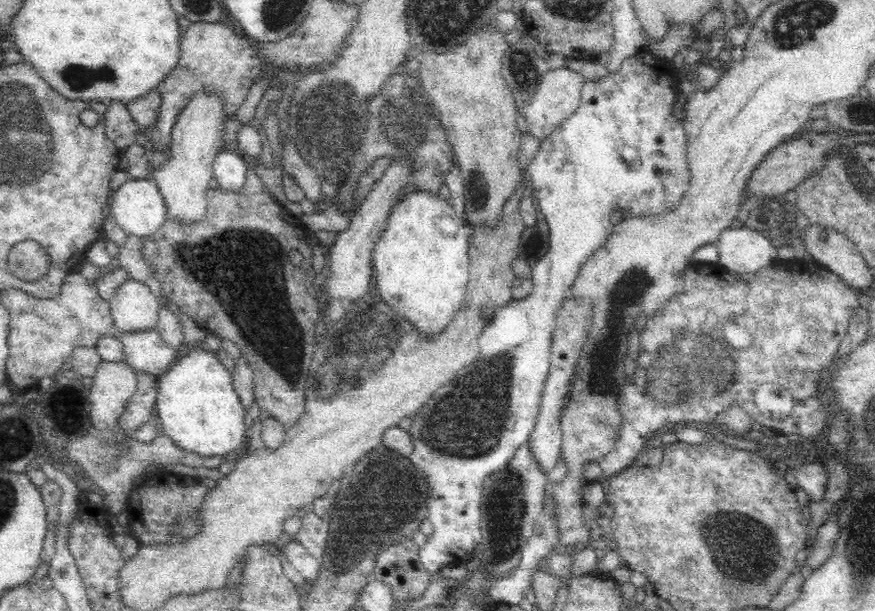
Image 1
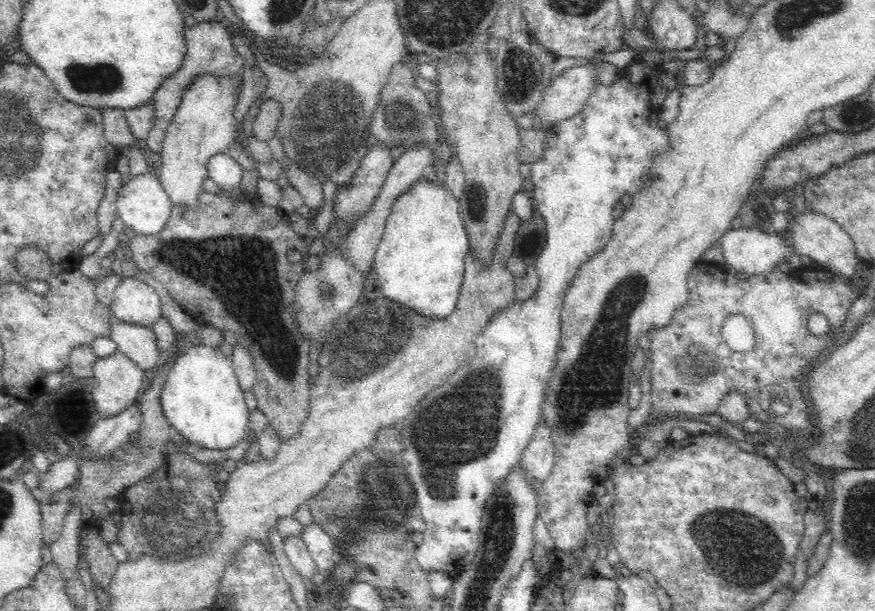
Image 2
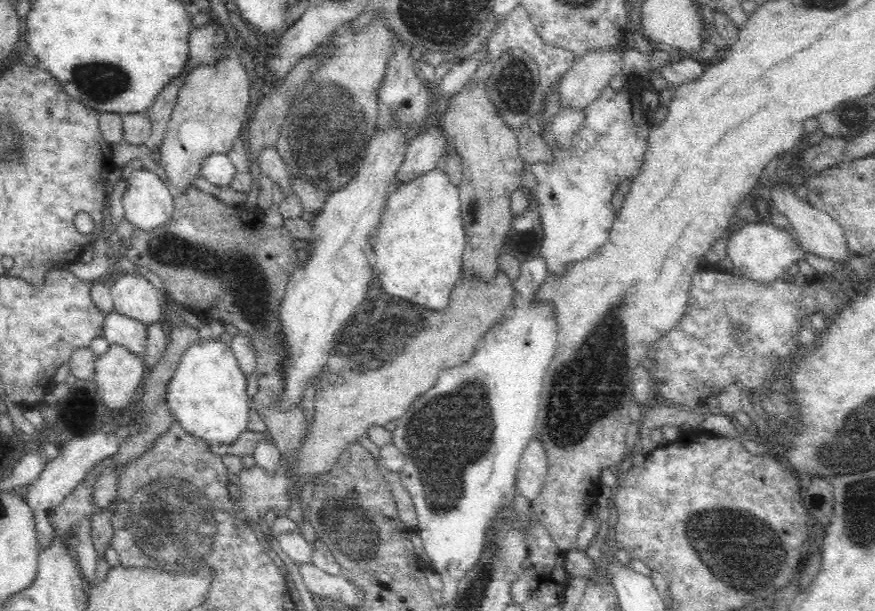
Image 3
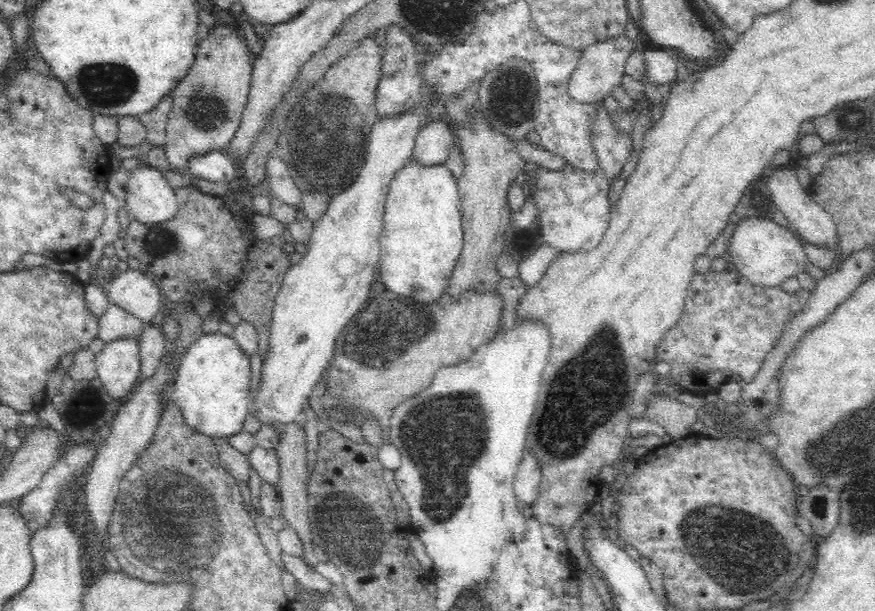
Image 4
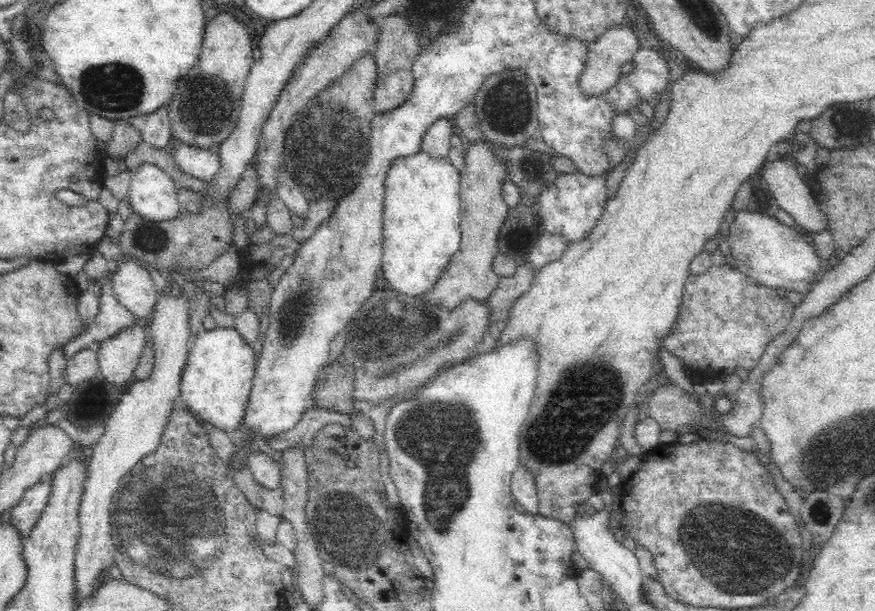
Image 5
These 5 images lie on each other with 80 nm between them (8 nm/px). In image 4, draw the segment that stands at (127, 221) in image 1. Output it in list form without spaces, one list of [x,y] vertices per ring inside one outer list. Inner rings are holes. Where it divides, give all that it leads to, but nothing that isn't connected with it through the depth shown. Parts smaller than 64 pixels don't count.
[[[139,165],[130,175],[127,196],[122,199],[131,217],[146,223],[164,222],[176,216],[179,202],[175,190],[170,186],[168,178],[154,166]]]

